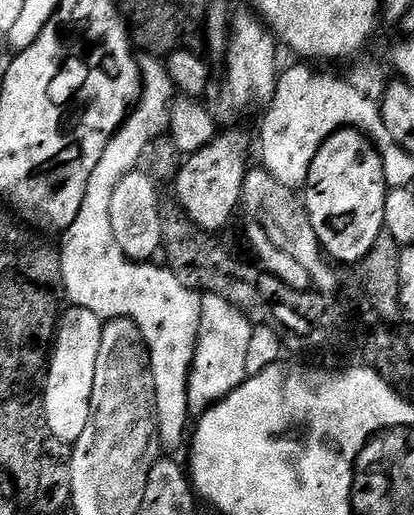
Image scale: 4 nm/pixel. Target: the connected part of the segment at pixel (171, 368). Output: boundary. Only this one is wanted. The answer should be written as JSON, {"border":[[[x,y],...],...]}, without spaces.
{"border":[[[146,54],[138,57],[139,61],[139,76],[143,79],[143,93],[139,95],[139,103],[135,105],[131,110],[131,115],[127,117],[127,121],[124,122],[118,130],[113,134],[113,138],[109,142],[109,146],[105,146],[105,154],[101,154],[101,162],[97,162],[96,168],[93,170],[93,174],[89,174],[89,186],[85,189],[85,196],[81,202],[81,210],[76,214],[73,223],[68,225],[63,239],[64,244],[61,244],[60,258],[62,262],[63,270],[63,290],[66,299],[70,301],[74,307],[84,308],[85,310],[93,310],[93,314],[97,314],[104,321],[109,320],[131,320],[141,330],[143,335],[143,341],[147,343],[147,353],[151,355],[151,373],[153,374],[153,386],[155,387],[155,416],[157,417],[157,426],[155,427],[156,433],[159,438],[160,449],[167,454],[175,454],[175,451],[179,447],[184,447],[185,441],[189,436],[189,424],[187,428],[187,416],[189,417],[189,374],[191,373],[191,367],[193,366],[193,358],[195,357],[195,351],[197,350],[197,342],[199,341],[199,327],[201,326],[201,306],[203,305],[203,296],[198,292],[189,290],[189,286],[181,286],[181,282],[172,273],[171,269],[166,266],[160,266],[158,268],[155,262],[140,262],[138,260],[130,260],[126,254],[121,250],[121,246],[117,246],[117,238],[113,238],[113,222],[109,218],[109,202],[113,198],[113,190],[117,190],[117,182],[121,182],[121,178],[125,178],[129,173],[136,171],[140,167],[141,161],[147,155],[147,148],[151,145],[151,142],[158,136],[164,135],[168,131],[171,122],[171,105],[175,103],[177,99],[177,89],[175,83],[169,78],[167,73],[166,63],[158,56],[148,56]]]}

